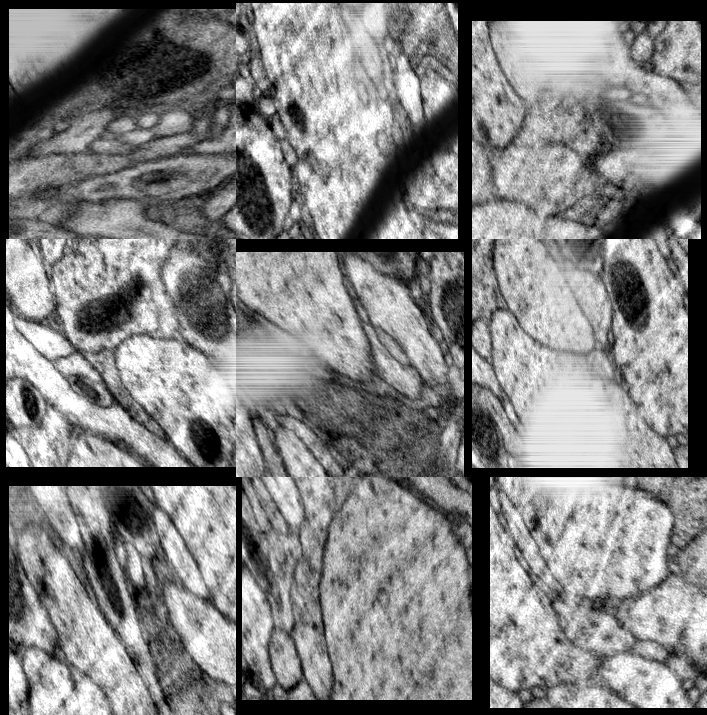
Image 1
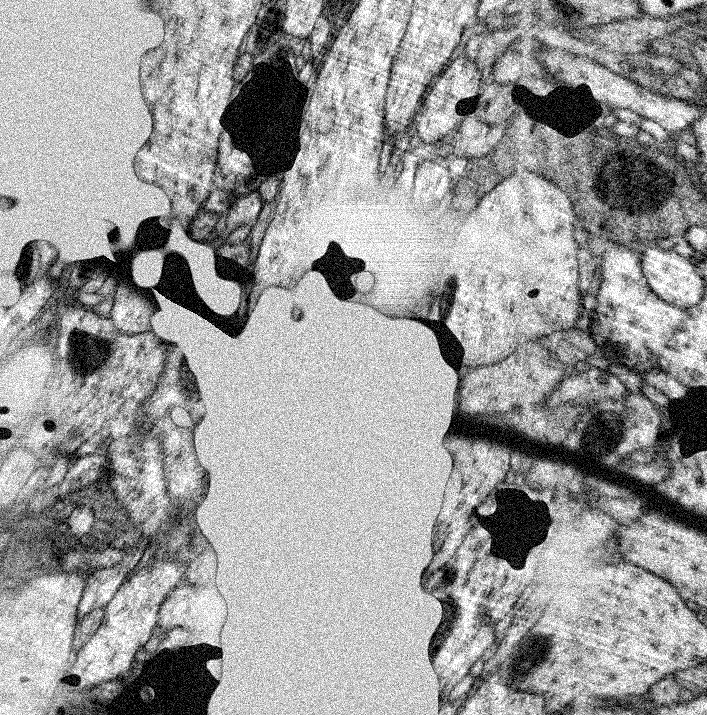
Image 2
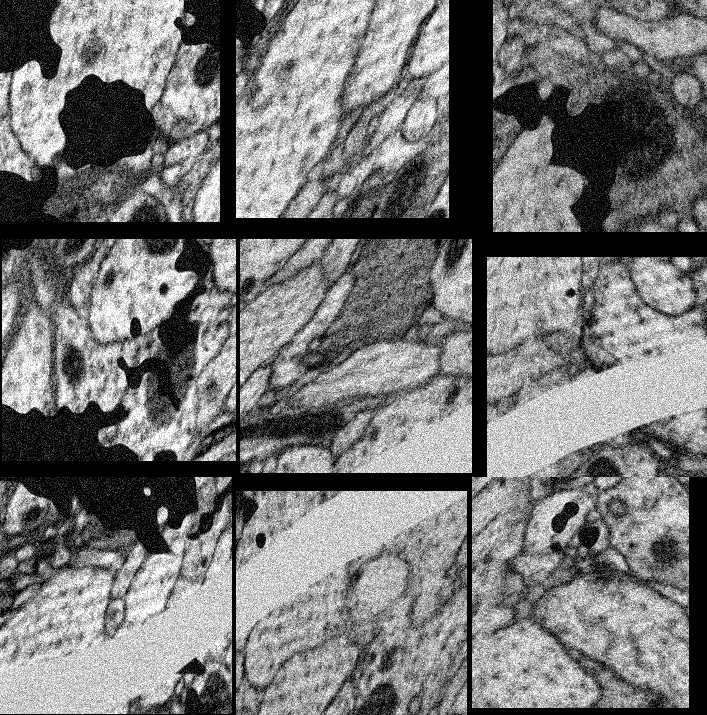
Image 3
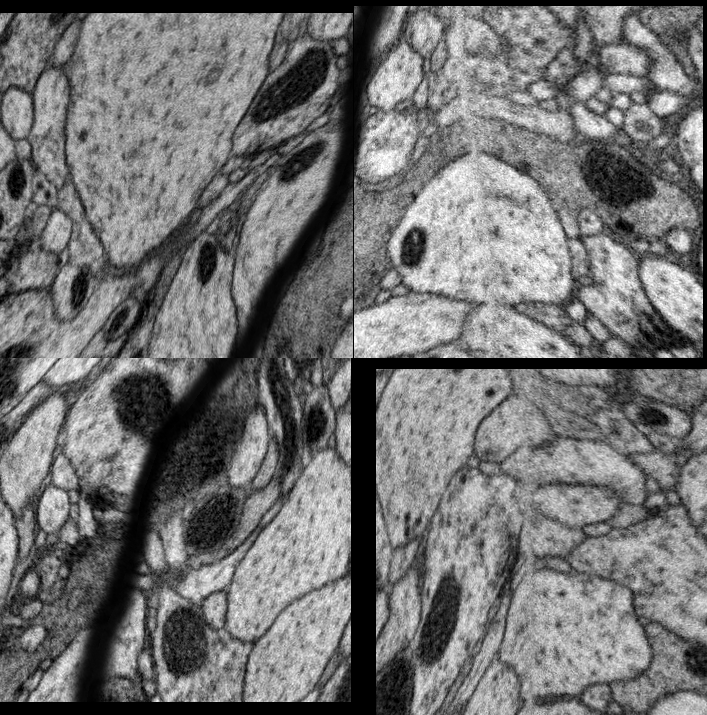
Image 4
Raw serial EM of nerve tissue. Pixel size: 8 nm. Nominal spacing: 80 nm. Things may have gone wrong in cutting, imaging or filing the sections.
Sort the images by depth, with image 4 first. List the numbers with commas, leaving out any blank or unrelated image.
4, 1, 2, 3

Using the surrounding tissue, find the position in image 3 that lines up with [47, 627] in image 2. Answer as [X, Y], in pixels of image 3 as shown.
[82, 611]

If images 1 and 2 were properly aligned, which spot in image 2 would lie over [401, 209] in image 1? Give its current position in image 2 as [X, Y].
[462, 22]

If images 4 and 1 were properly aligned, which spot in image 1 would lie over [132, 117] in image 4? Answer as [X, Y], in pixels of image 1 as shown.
[386, 647]

